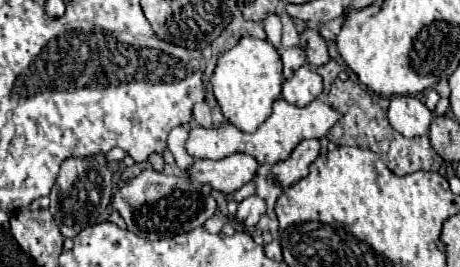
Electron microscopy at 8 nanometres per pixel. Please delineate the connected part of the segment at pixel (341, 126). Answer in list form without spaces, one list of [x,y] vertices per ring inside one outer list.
[[[335,80],[331,90],[329,90],[329,106],[341,114],[341,120],[335,122],[335,126],[327,132],[327,140],[333,142],[335,146],[357,146],[357,148],[367,148],[377,152],[379,156],[385,158],[387,168],[397,174],[413,174],[419,170],[429,170],[437,172],[439,166],[443,164],[443,158],[431,148],[429,136],[423,134],[419,138],[405,138],[397,130],[391,128],[387,120],[387,112],[379,106],[379,94],[365,90],[363,86],[351,82],[351,80]]]

